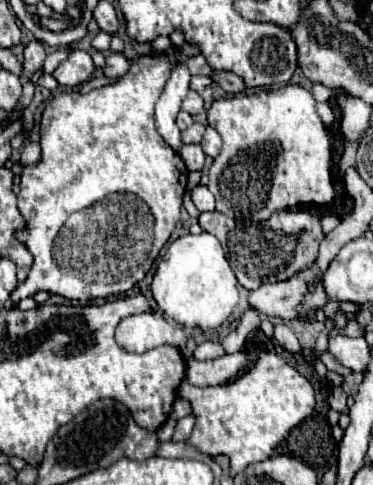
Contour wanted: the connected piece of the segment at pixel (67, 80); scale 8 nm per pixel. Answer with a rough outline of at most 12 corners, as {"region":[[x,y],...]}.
{"region":[[73,50],[53,78],[59,86],[79,86],[93,76],[93,60]]}

